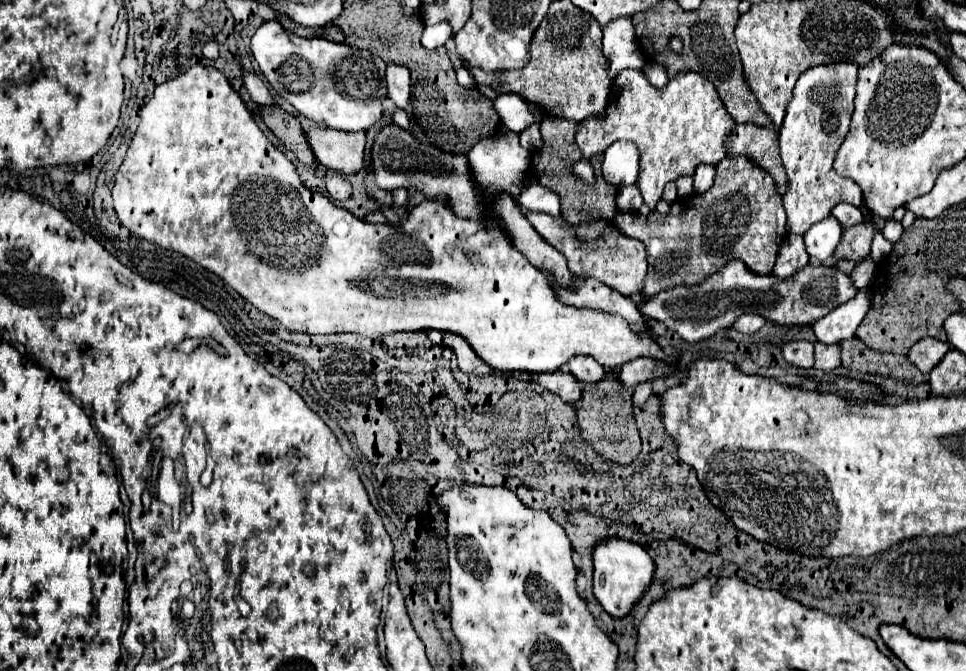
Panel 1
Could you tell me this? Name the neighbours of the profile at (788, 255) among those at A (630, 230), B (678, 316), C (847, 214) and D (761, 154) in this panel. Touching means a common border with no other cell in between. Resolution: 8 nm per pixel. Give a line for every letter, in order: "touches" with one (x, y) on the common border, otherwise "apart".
A: touches (777, 253)
B: touches (789, 275)
C: apart
D: apart

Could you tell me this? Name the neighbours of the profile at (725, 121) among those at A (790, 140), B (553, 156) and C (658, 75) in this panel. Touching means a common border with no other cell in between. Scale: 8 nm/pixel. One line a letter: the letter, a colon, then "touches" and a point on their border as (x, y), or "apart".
A: apart
B: touches (576, 142)
C: touches (651, 83)

